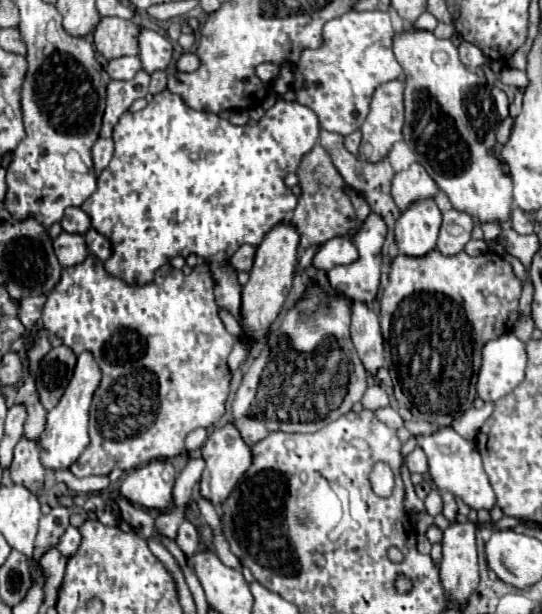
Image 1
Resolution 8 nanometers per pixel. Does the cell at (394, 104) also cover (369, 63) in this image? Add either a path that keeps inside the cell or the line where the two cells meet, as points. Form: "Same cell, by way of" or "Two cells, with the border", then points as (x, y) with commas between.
Two cells, with the border (360, 129), (366, 116), (368, 116), (370, 102), (376, 88), (386, 82), (402, 78)

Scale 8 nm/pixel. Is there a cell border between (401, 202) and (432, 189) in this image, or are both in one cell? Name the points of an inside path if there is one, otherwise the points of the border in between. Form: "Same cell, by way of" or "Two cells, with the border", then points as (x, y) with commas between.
Same cell, by way of (417, 187)

